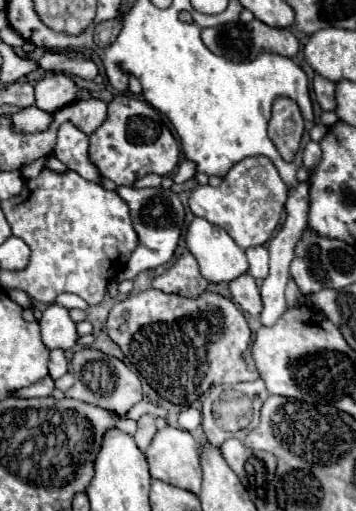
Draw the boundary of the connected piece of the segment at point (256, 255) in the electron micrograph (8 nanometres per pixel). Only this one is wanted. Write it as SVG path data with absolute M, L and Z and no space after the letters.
M250 247L246 249L246 257L250 263L250 275L256 281L262 281L268 275L268 249L266 247Z

